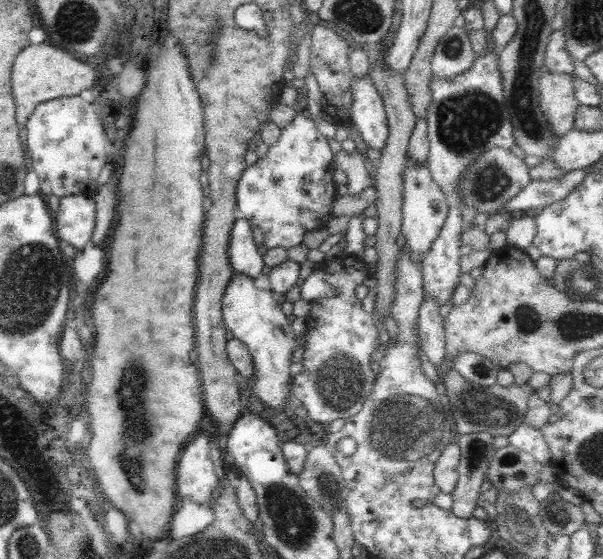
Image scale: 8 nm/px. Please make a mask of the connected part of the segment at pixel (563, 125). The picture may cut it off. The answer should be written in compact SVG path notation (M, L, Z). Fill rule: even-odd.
M545 71L539 79L539 106L557 139L574 129L573 122L579 108L574 88L573 76L569 74L551 74L550 71Z

